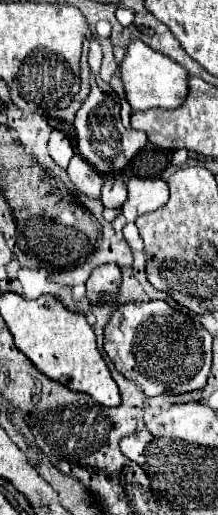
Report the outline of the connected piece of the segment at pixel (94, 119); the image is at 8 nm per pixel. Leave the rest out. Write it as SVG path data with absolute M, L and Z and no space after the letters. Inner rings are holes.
M94 88L90 96L84 100L82 108L74 118L74 128L76 128L76 142L80 156L88 160L102 174L120 172L148 140L146 132L124 128L120 120L120 104L100 88Z

